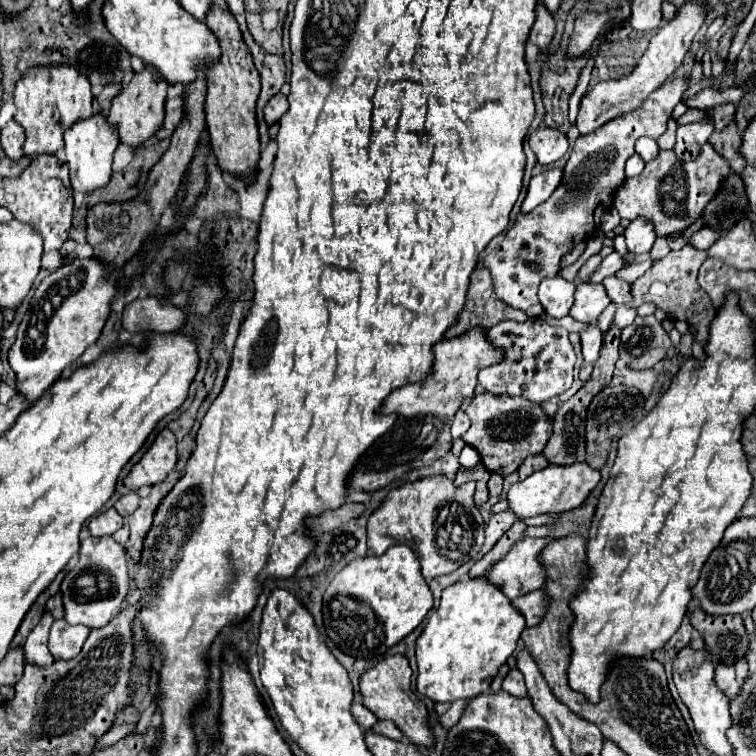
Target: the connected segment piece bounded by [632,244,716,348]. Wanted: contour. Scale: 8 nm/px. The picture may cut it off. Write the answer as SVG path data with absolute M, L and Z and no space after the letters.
M686 244L682 250L672 250L668 252L662 260L656 260L648 272L644 276L640 276L634 284L632 284L632 294L634 294L634 308L638 304L644 302L652 302L658 308L662 308L666 312L666 316L674 318L674 320L684 320L690 326L690 334L692 338L704 348L708 344L708 330L710 324L716 316L710 298L706 296L706 292L702 292L702 288L696 282L698 276L698 268L702 266L702 262L708 258L708 250L698 250L692 244Z

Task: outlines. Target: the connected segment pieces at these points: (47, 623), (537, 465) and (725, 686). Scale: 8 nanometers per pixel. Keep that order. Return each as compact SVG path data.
M44 614L44 618L38 622L38 626L30 632L26 644L24 644L24 658L28 664L48 668L54 664L54 658L48 650L48 630L52 626L54 618L50 614Z
M542 454L530 456L530 458L526 458L526 460L522 462L522 466L518 468L518 476L520 476L520 480L524 480L526 476L530 476L530 474L534 474L534 472L546 468L546 466L548 466L548 464L546 464L546 458L544 458Z
M718 664L716 666L716 686L726 694L728 700L734 700L734 696L740 694L740 684L736 680L736 674L734 674L734 668L732 666L722 666Z

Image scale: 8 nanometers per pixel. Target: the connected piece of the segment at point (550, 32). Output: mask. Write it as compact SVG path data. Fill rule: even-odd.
M538 2L536 22L530 32L530 42L536 44L544 52L550 46L550 42L554 40L554 34L556 34L556 20L554 20L554 16L550 16L550 12L546 12L542 2Z

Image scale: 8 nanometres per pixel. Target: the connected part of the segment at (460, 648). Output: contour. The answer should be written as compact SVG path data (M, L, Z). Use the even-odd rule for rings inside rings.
M484 576L444 588L438 610L430 616L424 632L416 640L416 690L434 702L454 702L488 692L492 678L516 650L524 628L524 616Z

